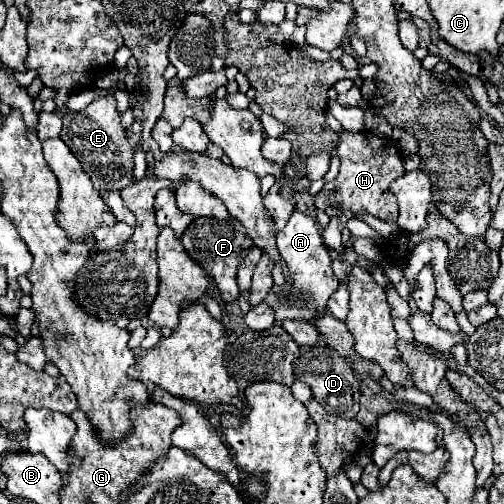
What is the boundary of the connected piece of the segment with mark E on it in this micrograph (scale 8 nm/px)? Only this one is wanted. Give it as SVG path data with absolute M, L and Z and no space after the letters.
M105 95L89 103L83 111L67 111L63 117L61 139L71 149L71 153L83 163L85 173L91 177L95 189L121 191L133 179L133 147L129 145L127 131L121 125L121 113L117 111L117 101L113 95Z

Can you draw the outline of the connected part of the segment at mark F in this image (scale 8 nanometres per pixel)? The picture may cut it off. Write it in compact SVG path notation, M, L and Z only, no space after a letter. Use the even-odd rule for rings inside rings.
M195 217L193 223L187 227L187 231L181 237L183 247L187 249L189 257L207 271L211 277L213 285L217 287L221 301L233 303L239 297L239 285L237 285L237 269L247 257L247 253L253 247L253 239L247 235L245 227L237 223L237 219L229 221L219 221L219 219L205 219L205 217Z

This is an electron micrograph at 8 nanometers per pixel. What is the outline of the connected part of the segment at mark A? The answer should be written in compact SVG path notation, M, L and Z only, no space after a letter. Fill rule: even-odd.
M293 211L287 225L277 233L277 249L291 271L293 283L285 285L283 289L275 287L273 293L269 293L269 299L265 299L265 303L275 309L277 321L287 321L287 319L309 321L313 313L321 311L327 305L329 295L339 287L339 281L331 269L329 247L325 247L325 241L321 237L315 219L309 217L307 213Z

